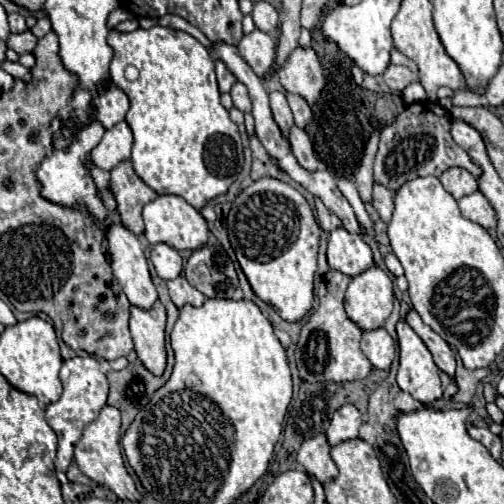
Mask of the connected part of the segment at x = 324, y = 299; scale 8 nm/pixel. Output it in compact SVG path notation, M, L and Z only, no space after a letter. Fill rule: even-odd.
M329 270L319 284L319 308L303 324L295 348L295 360L301 380L345 382L345 380L361 380L371 372L371 362L359 348L361 328L345 314L343 308L343 296L349 280L351 278L345 276L343 272Z

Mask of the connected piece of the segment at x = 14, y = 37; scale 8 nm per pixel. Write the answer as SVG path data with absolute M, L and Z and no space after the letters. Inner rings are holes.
M29 30L27 32L21 32L21 34L9 34L9 38L7 38L7 46L11 50L15 50L17 54L33 52L35 42L37 42L37 38Z

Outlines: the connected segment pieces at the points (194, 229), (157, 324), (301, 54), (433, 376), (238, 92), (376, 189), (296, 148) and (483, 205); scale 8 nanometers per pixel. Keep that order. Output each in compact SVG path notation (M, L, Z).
M157 196L149 204L143 206L143 220L145 220L145 238L151 244L165 242L175 250L197 250L207 242L209 226L199 210L189 206L181 196Z
M157 302L151 310L141 310L133 306L129 328L139 360L153 376L161 376L167 366L163 304Z
M297 46L291 52L291 56L285 60L283 68L279 68L277 76L287 92L295 92L303 96L309 104L317 102L319 92L325 86L323 68L313 48Z
M397 322L397 342L399 342L399 372L397 372L397 384L403 392L409 392L415 400L423 404L431 404L439 400L449 386L451 378L437 368L433 362L431 352L423 344L423 340L415 334L415 330L407 322Z
M235 82L235 84L233 84L233 88L231 88L231 98L233 98L235 108L239 108L241 112L251 112L251 98L249 98L247 88L245 88L241 82Z
M383 184L373 186L373 206L379 212L383 222L391 220L393 214L393 192L389 188L383 188Z
M291 126L291 130L289 130L289 144L291 144L291 150L293 150L297 162L303 168L317 170L319 162L317 162L313 144L311 144L311 140L309 140L309 136L307 136L305 130L301 130L299 126Z
M479 190L473 192L473 194L467 194L463 198L459 198L457 204L461 208L461 214L465 218L469 218L471 222L477 222L477 224L481 224L487 230L497 226L497 218L495 218L493 206L489 204L489 200Z

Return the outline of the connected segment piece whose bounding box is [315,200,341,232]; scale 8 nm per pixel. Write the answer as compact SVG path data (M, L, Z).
M315 200L315 206L317 206L317 220L319 220L319 226L325 230L325 232L331 232L335 228L341 226L341 220L323 206L321 200Z

